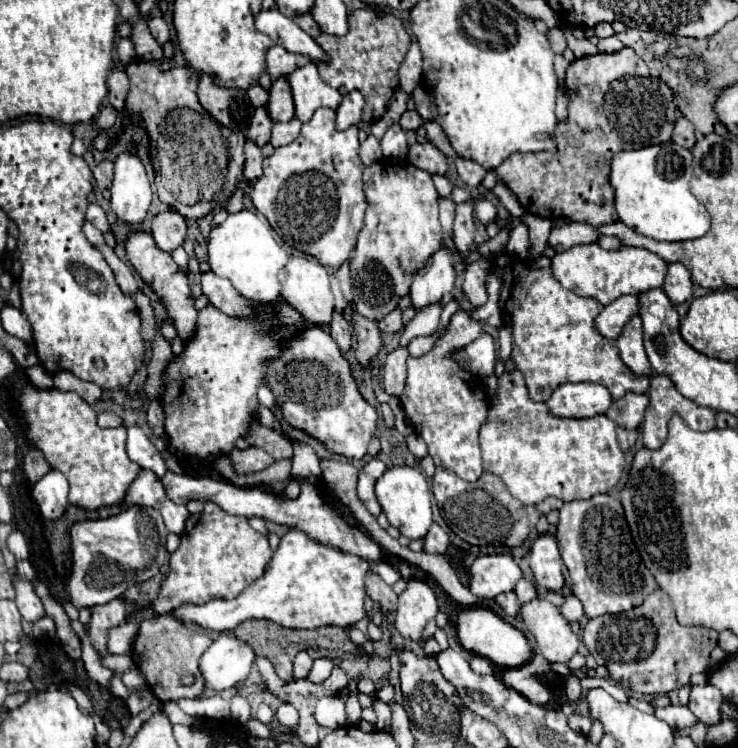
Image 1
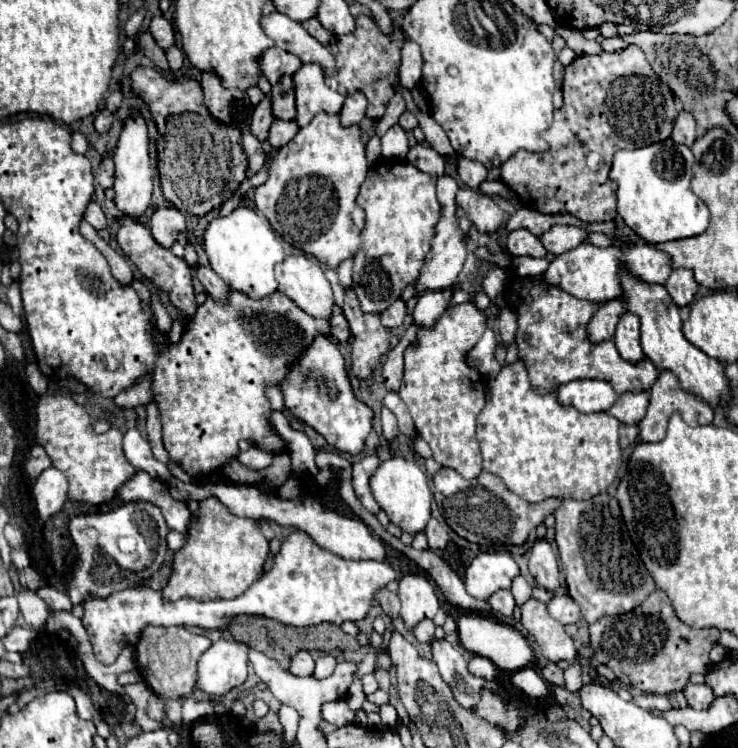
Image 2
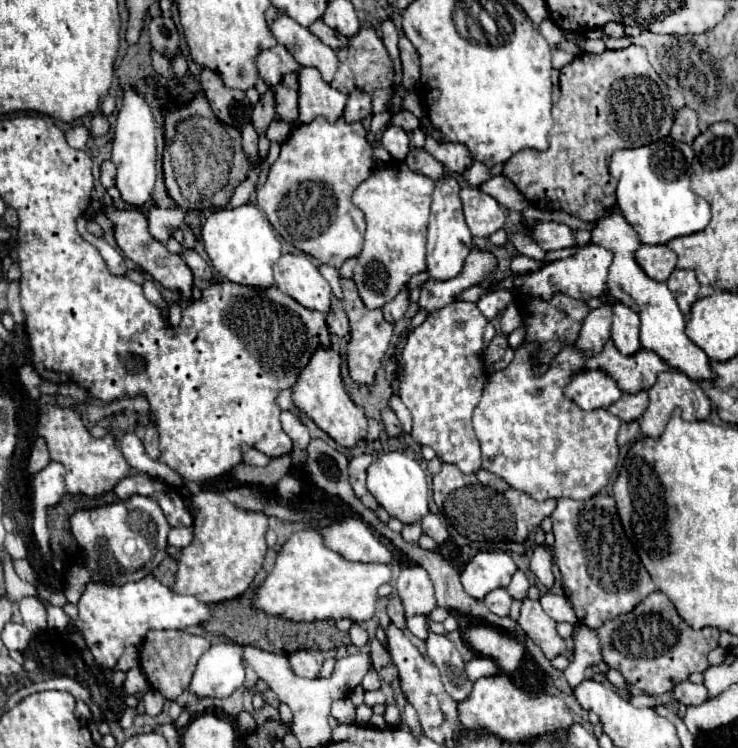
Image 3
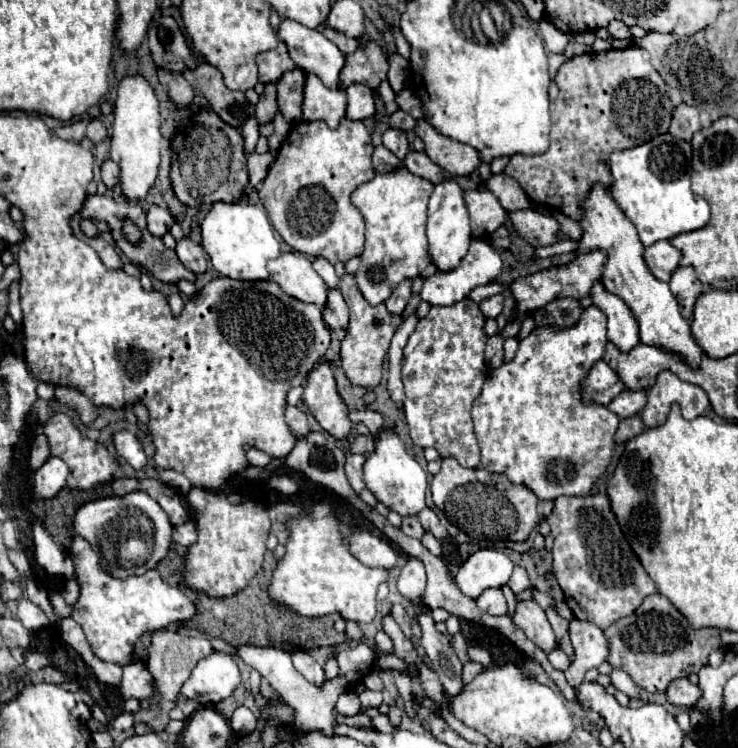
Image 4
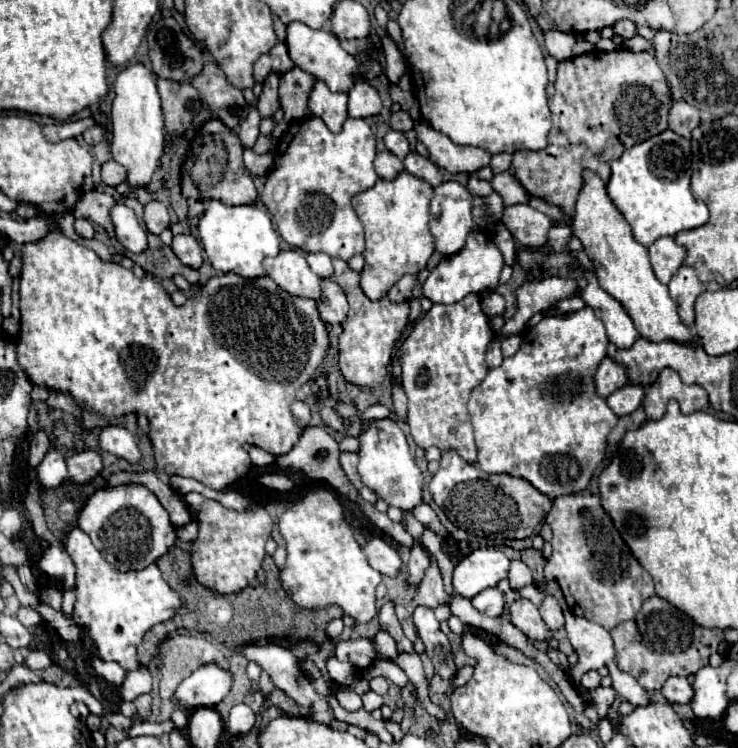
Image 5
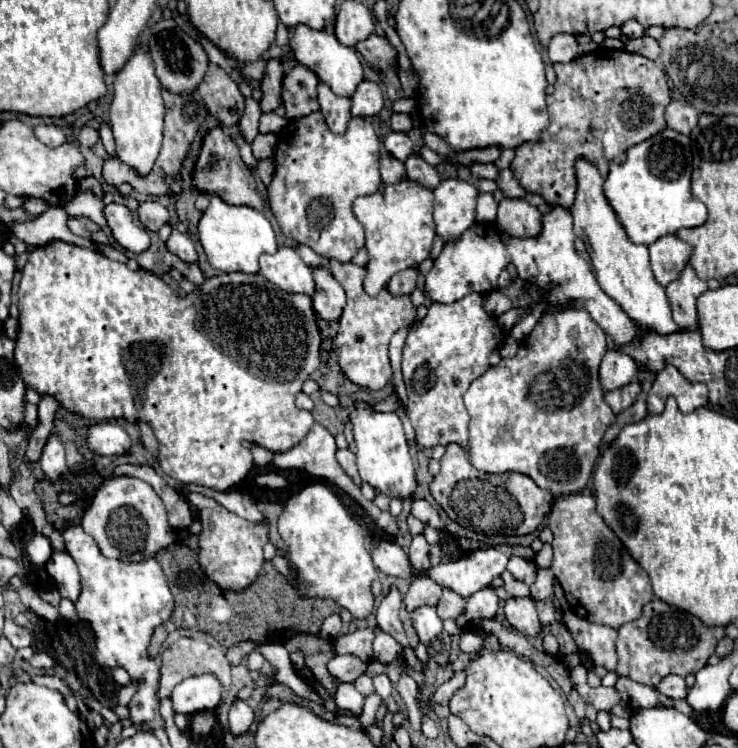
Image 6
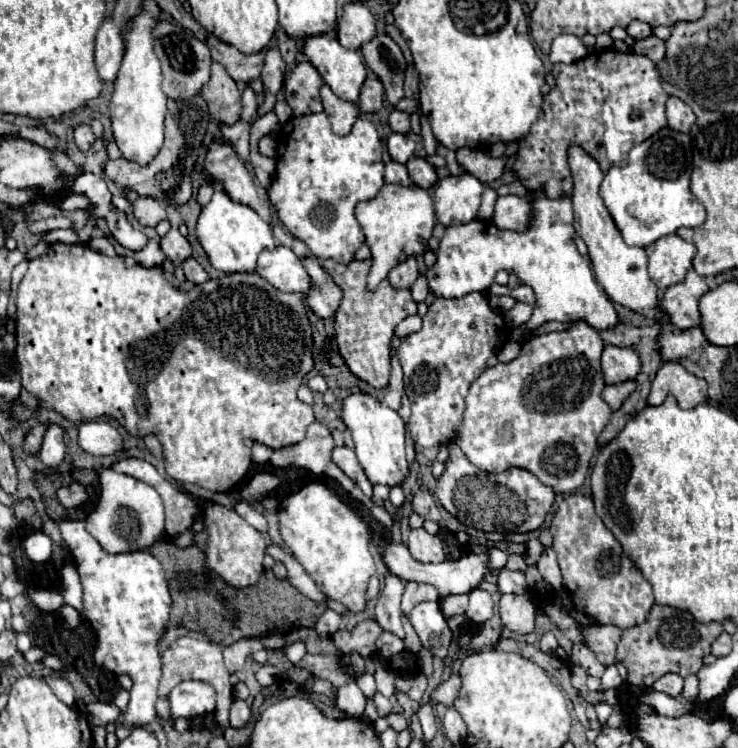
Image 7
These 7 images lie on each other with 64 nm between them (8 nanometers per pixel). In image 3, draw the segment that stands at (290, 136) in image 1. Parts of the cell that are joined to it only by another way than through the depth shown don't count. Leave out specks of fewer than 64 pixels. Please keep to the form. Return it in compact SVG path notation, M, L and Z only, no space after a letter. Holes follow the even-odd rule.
M274 120L274 122L268 126L268 130L266 130L266 138L268 138L270 142L284 142L290 132L292 132L292 126L290 126L290 124L286 124L286 122L282 122L282 120Z

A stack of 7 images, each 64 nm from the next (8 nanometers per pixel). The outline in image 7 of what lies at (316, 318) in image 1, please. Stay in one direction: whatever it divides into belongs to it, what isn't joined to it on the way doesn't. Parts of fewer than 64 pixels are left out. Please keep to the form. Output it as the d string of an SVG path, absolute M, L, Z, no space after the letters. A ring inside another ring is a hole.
M276 246L274 250L260 252L256 274L260 274L282 292L306 294L310 288L310 276L304 270L302 260L286 246Z

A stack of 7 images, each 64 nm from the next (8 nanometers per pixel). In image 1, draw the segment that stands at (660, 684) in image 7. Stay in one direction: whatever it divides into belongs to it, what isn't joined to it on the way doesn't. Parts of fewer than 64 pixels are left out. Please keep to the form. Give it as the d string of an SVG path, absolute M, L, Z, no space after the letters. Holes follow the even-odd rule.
M712 684L706 686L692 686L690 690L690 702L688 708L708 726L720 722L720 704L722 696L718 688L712 688Z

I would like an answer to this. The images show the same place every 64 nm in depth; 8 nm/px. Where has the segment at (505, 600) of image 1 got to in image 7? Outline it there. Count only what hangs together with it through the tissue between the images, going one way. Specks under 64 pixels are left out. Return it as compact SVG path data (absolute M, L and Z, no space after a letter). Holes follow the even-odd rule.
M478 588L472 590L470 592L470 606L466 610L466 616L470 620L482 624L488 618L492 618L492 614L494 614L494 602L492 602L490 594L484 592L484 590L478 590Z

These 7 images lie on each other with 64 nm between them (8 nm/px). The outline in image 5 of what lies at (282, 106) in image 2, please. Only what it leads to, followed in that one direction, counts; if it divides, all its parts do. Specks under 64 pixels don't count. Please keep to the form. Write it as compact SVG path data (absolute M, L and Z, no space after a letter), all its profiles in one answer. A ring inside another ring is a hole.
M292 68L280 76L280 104L284 120L302 120L308 116L308 96L316 84L316 78L302 68Z

